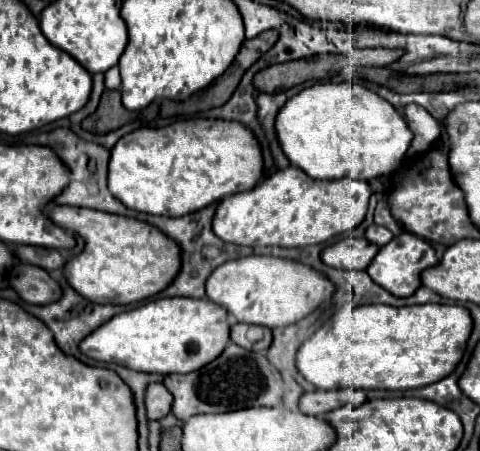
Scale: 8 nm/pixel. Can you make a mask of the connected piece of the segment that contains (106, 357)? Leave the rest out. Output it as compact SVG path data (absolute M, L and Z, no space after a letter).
M157 298L121 312L81 340L79 350L97 362L119 364L137 372L187 374L215 360L229 342L227 312L209 300Z

